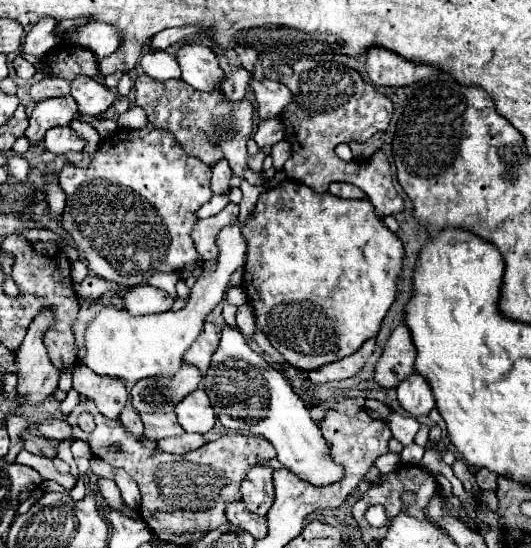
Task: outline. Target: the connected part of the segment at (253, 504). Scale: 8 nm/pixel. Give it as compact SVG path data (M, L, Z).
M256 465L248 471L242 483L242 499L248 509L256 515L266 515L268 507L274 499L274 485L272 485L272 469L266 465Z

